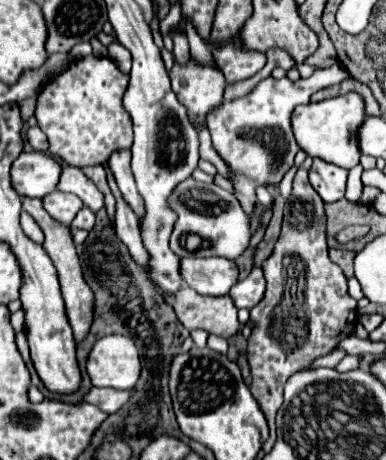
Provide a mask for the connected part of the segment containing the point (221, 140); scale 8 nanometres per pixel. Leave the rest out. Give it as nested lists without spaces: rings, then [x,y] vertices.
[[[334,62],[332,66],[324,70],[316,70],[308,80],[296,80],[290,82],[288,78],[276,80],[266,78],[258,82],[258,86],[242,98],[236,98],[232,102],[220,104],[212,116],[208,116],[206,126],[212,136],[214,150],[220,154],[220,158],[230,168],[230,182],[234,186],[234,196],[240,200],[242,208],[248,212],[248,218],[252,220],[252,234],[258,232],[258,228],[266,228],[272,212],[262,212],[260,216],[254,212],[256,208],[256,188],[258,186],[278,186],[284,174],[294,166],[294,156],[298,152],[298,144],[294,140],[292,128],[290,128],[290,114],[298,104],[308,104],[310,96],[324,88],[338,84],[346,80],[350,74],[344,66]]]

